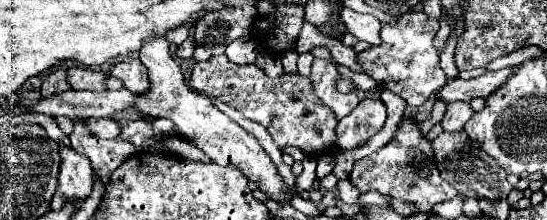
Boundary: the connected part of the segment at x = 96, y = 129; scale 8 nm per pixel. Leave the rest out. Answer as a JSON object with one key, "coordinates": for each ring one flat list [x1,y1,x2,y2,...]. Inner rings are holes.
{"coordinates":[[90,117,90,119,86,119,86,129,100,139,114,139,120,135,118,121,110,119,110,117,98,117,98,119]]}

